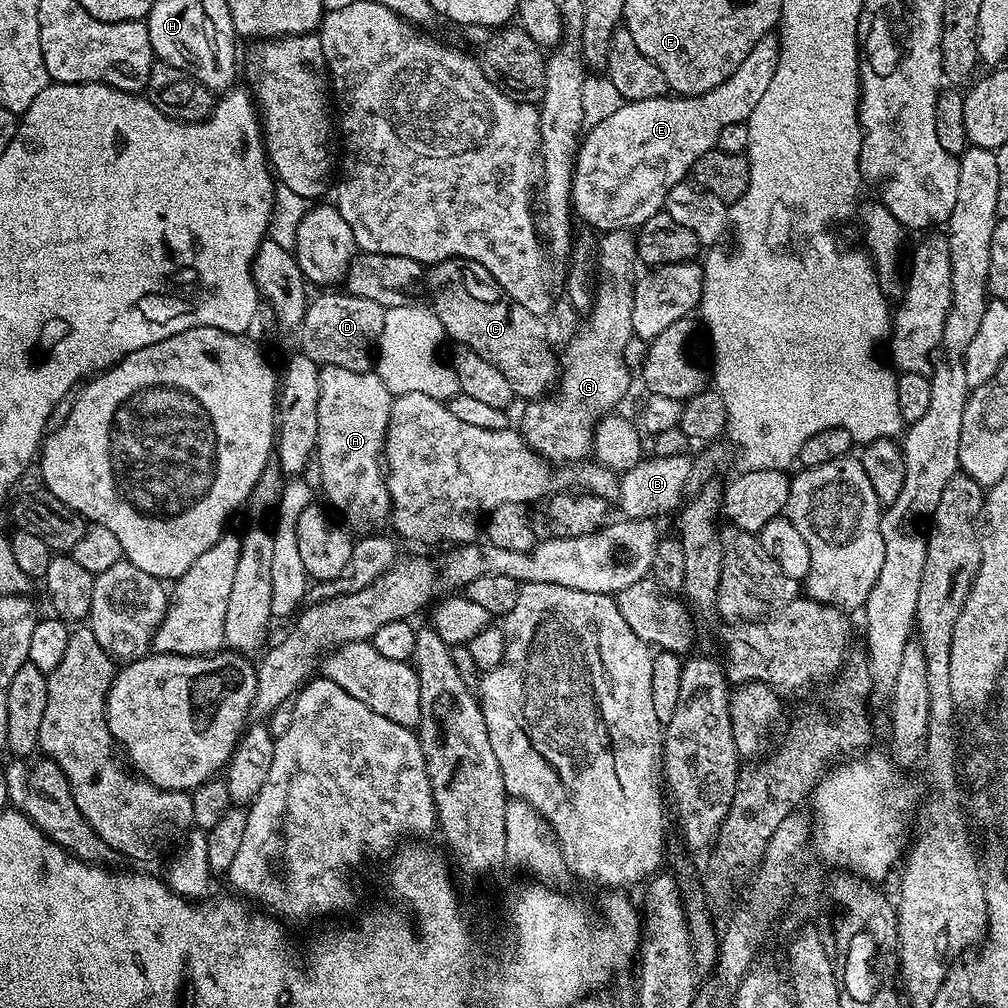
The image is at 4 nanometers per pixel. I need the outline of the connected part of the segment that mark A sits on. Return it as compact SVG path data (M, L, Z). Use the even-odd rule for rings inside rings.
M329 364L318 371L314 464L320 467L320 488L325 498L344 515L343 523L356 534L379 533L392 515L383 459L393 399L375 371L355 372Z

